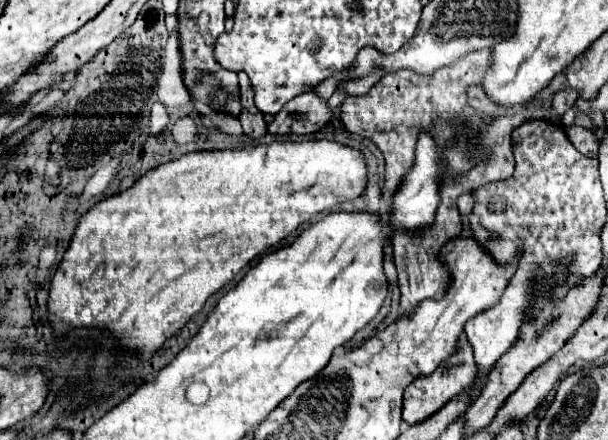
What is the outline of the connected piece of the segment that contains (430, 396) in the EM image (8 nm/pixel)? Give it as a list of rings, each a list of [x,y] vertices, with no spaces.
[[[462,332],[460,340],[458,340],[458,352],[454,352],[446,362],[442,362],[432,374],[428,376],[418,376],[404,392],[404,410],[402,410],[402,418],[408,424],[418,424],[420,420],[426,420],[428,416],[432,416],[432,412],[436,412],[438,408],[442,408],[442,404],[446,404],[448,400],[452,400],[456,394],[460,394],[464,388],[470,386],[470,380],[474,380],[474,358],[472,358],[472,350],[470,344]]]

